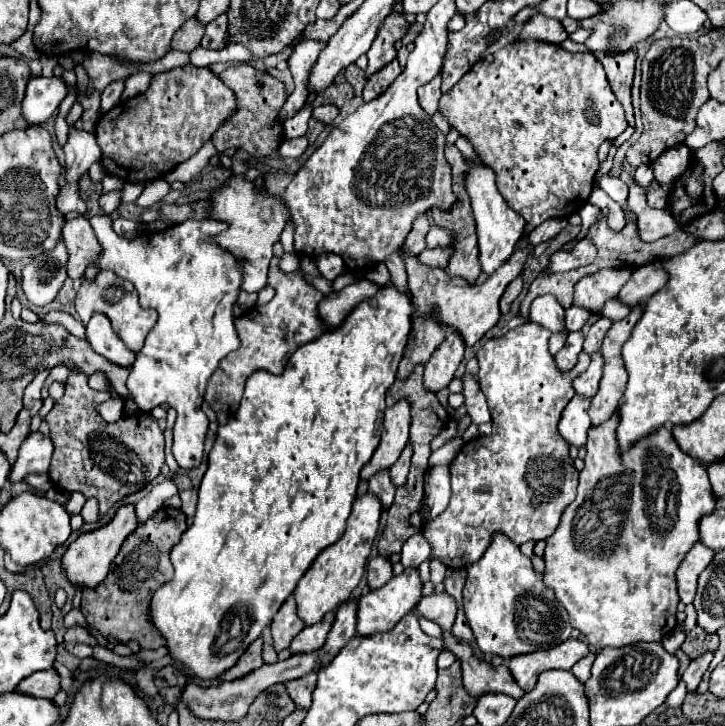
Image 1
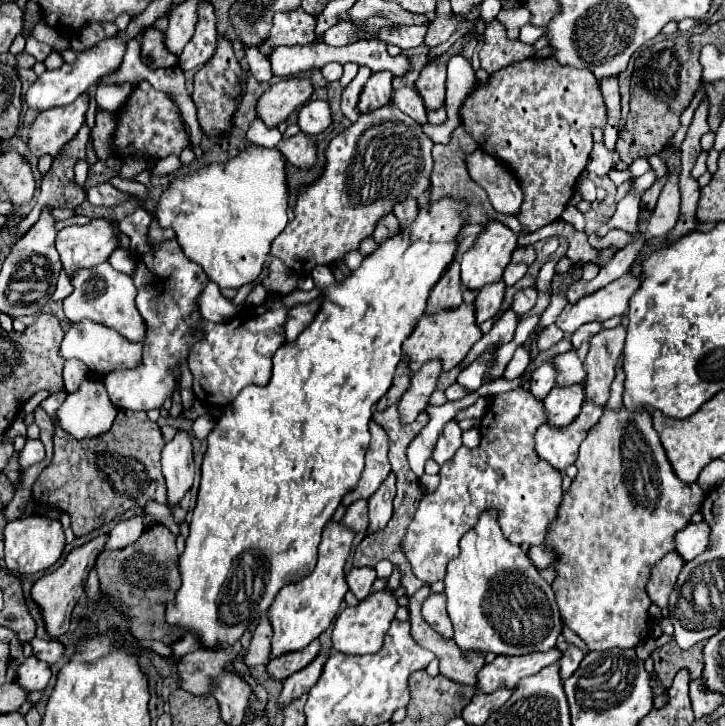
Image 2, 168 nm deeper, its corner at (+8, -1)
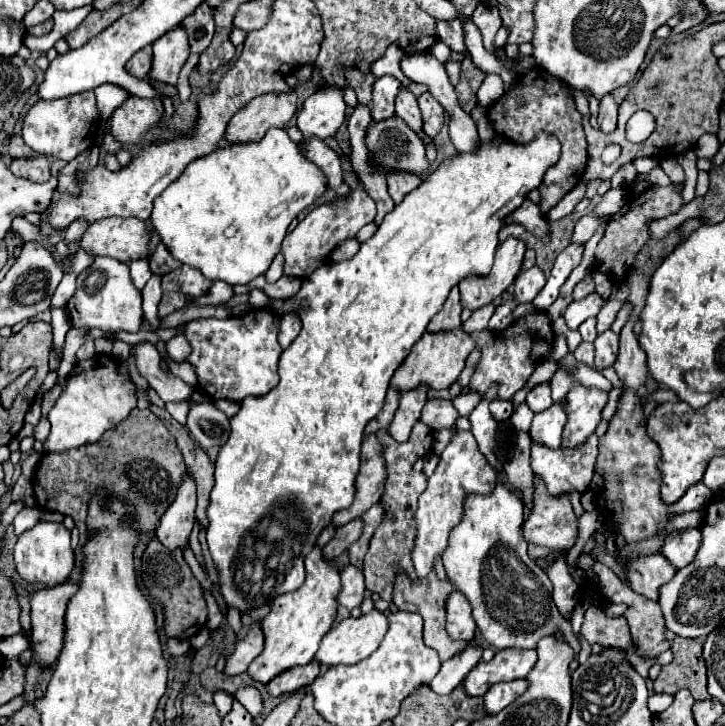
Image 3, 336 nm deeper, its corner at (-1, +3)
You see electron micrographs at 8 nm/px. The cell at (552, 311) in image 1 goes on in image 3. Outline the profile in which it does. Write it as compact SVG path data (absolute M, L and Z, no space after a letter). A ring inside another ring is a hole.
M533 266L531 270L523 270L513 284L513 294L517 304L531 304L535 296L543 290L543 286L545 286L545 276L537 266Z

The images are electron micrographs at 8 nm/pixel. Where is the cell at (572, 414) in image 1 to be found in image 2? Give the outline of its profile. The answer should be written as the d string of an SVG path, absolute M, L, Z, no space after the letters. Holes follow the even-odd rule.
M592 405L583 410L587 411L583 422L576 423L575 419L568 428L540 426L534 434L534 452L540 456L540 460L548 462L558 472L564 472L570 464L576 462L580 442L584 440L584 436L588 434L594 423L599 421L604 408Z

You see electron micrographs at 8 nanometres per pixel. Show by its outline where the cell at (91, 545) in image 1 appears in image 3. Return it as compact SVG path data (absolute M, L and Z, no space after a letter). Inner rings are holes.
M63 582L53 588L43 588L31 594L31 650L33 650L33 660L39 662L39 666L53 664L63 648L65 612L67 612L69 600L77 594L77 588L79 584Z

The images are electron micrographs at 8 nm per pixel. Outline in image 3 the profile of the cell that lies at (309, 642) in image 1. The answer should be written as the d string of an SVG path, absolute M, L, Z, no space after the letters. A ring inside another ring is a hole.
M313 660L301 668L291 668L289 672L281 672L281 676L275 676L267 684L267 690L271 696L279 696L283 692L295 692L295 690L311 684L317 676L319 676L319 664L317 664L317 660Z

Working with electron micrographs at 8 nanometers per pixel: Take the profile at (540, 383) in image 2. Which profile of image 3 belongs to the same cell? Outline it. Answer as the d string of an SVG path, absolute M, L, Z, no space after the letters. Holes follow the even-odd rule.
M543 382L543 384L537 384L525 398L525 402L529 404L529 408L533 412L543 412L547 410L553 402L551 402L551 386L549 382Z

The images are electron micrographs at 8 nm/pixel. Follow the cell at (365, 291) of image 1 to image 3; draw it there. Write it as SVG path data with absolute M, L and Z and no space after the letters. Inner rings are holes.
M287 312L283 316L283 324L281 324L281 332L279 332L279 342L283 348L287 348L299 334L301 330L301 320L297 316L297 312Z

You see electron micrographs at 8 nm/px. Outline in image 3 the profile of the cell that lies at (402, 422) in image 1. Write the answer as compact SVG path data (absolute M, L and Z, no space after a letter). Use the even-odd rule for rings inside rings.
M367 436L361 448L361 472L357 476L357 494L349 508L343 508L333 516L335 526L343 526L353 518L363 516L377 500L381 500L381 492L385 488L385 458L381 456L381 444L377 436Z

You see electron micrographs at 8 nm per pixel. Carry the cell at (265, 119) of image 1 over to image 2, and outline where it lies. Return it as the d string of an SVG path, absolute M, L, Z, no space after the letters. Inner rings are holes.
M220 38L214 56L194 74L194 92L192 92L192 100L198 108L200 126L210 138L216 138L220 132L226 132L232 128L230 124L236 110L236 96L240 96L238 82L240 82L240 64L234 56L232 42L226 38Z

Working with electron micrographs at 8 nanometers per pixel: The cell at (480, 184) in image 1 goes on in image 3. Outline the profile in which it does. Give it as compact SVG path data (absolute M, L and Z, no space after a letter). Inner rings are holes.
M513 236L499 244L489 276L467 276L459 282L463 306L477 310L499 298L501 292L505 292L513 284L515 276L521 272L525 250L525 242Z

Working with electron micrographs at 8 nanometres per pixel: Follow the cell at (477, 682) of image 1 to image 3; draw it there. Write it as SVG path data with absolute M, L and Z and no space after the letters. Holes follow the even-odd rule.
M399 572L397 574L397 584L395 584L395 594L393 594L393 604L399 608L399 610L405 610L405 612L415 612L415 614L421 614L423 620L425 620L425 632L423 632L423 640L429 648L435 648L439 652L439 658L441 662L457 656L457 652L465 650L469 646L469 642L463 642L463 640L453 640L447 630L445 630L445 600L449 596L449 592L453 590L451 582L447 580L439 580L437 574L433 572L431 576L419 580L419 584L411 582L407 578L405 572Z

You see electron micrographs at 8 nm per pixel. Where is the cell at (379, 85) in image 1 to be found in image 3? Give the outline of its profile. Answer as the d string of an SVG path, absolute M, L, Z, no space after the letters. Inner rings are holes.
M383 76L373 84L373 100L371 100L371 116L373 120L385 120L395 114L395 98L403 84L395 76Z

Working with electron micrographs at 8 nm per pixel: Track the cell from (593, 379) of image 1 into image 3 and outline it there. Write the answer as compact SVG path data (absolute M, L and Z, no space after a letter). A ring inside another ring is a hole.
M559 400L551 408L547 408L545 412L535 414L529 434L533 440L537 440L549 448L559 448L565 424L567 424L565 400Z

